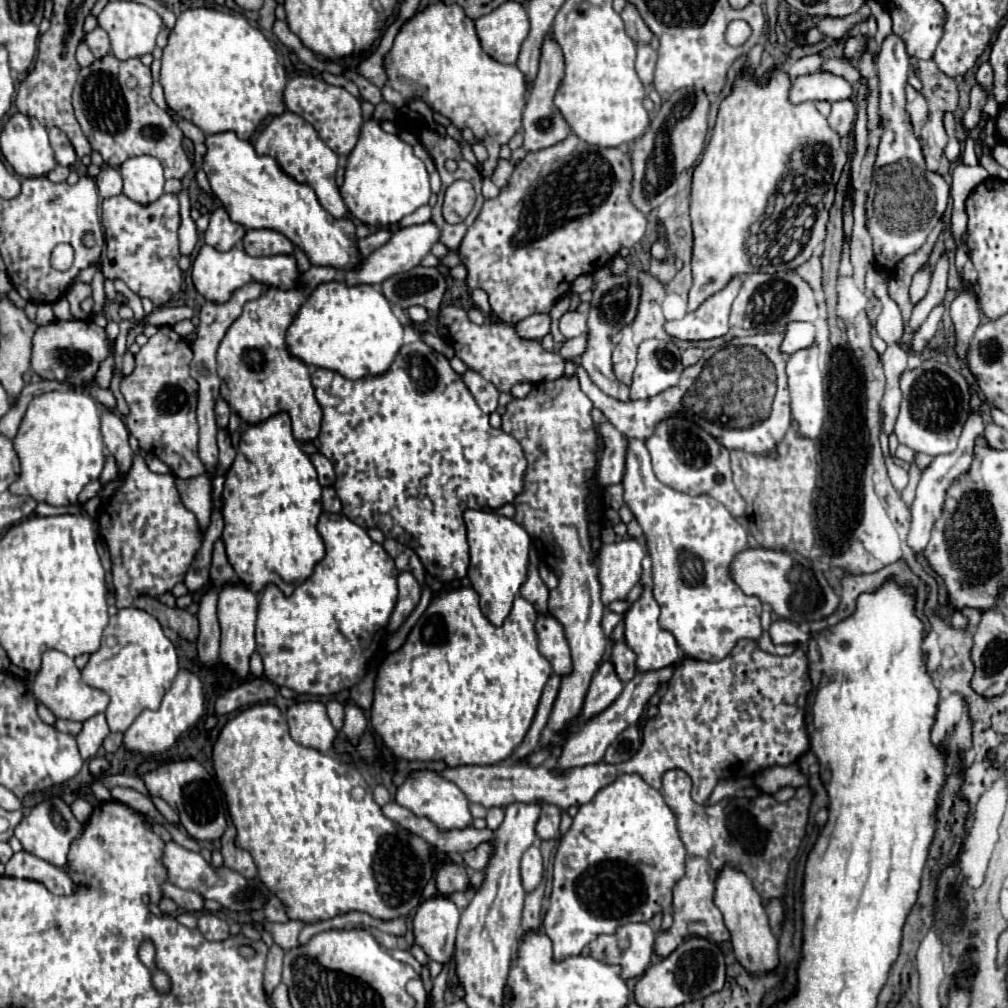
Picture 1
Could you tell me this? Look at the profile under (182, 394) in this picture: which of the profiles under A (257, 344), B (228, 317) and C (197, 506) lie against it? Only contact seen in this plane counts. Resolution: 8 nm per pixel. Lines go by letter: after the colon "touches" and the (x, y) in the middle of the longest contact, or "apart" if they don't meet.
A: apart
B: touches (196, 407)
C: touches (190, 477)

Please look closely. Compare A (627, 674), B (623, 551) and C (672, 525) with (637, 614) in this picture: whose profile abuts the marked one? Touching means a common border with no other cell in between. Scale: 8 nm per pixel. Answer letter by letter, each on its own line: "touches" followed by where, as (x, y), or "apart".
A: touches (634, 652)
B: touches (641, 561)
C: touches (657, 602)

